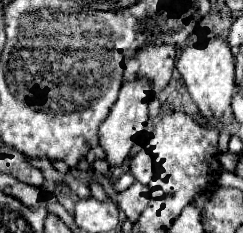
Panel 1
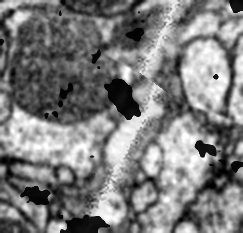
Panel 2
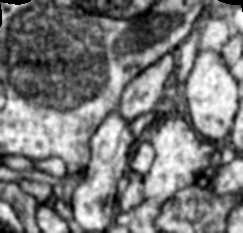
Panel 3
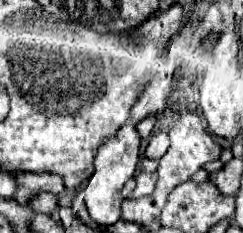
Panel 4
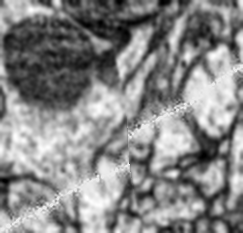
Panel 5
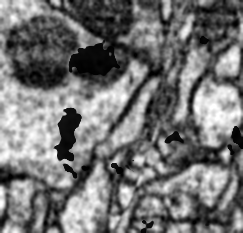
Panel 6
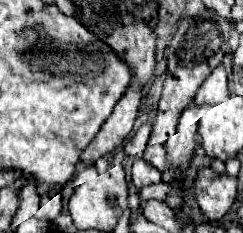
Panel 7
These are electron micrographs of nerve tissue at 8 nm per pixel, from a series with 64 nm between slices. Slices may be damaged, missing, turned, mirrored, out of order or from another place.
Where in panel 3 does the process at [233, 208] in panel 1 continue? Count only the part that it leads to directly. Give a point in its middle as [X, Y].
[195, 212]

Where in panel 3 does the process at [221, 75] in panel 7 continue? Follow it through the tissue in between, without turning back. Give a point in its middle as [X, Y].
[234, 50]

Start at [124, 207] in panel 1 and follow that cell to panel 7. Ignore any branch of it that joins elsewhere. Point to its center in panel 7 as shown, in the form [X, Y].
[143, 174]

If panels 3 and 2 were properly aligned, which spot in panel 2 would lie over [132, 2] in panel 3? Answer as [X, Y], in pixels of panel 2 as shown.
[122, 4]

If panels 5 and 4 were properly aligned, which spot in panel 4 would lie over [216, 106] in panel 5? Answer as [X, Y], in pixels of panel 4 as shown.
[228, 112]

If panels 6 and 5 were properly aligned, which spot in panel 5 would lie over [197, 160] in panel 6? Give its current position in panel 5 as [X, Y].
[195, 158]

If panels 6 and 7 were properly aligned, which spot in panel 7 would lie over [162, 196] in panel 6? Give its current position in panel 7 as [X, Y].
[170, 201]

